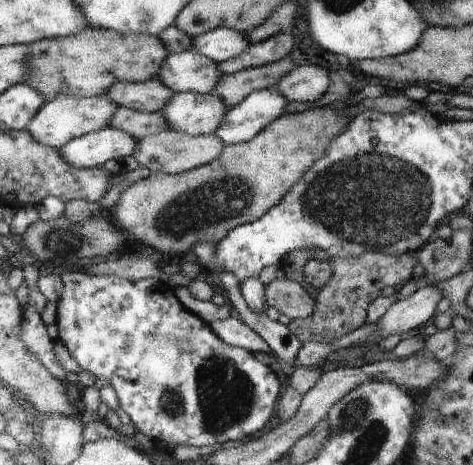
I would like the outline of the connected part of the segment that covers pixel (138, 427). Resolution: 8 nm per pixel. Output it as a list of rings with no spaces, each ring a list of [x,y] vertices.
[[[85,270],[68,271],[60,274],[60,280],[63,284],[62,296],[56,303],[56,326],[58,327],[59,337],[62,343],[74,356],[74,360],[78,362],[80,368],[84,372],[94,374],[96,378],[110,382],[110,385],[116,391],[118,398],[118,406],[130,416],[132,424],[135,426],[135,432],[142,432],[144,436],[148,436],[154,440],[161,440],[160,443],[174,449],[176,446],[214,446],[214,444],[224,444],[224,442],[243,442],[251,437],[256,436],[256,432],[260,432],[264,428],[264,424],[268,422],[274,404],[278,400],[280,394],[280,382],[276,380],[276,376],[270,372],[268,366],[264,366],[262,362],[258,362],[250,351],[244,350],[242,347],[230,346],[221,339],[217,333],[209,326],[209,323],[191,313],[186,307],[182,306],[176,296],[172,296],[172,286],[166,280],[140,279],[128,280],[119,276],[92,276]]]

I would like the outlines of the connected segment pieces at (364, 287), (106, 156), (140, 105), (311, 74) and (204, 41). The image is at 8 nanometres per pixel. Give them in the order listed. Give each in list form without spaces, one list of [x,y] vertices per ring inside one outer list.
[[[310,248],[289,253],[280,260],[281,270],[285,278],[298,282],[312,293],[314,310],[304,319],[290,320],[288,330],[298,338],[301,343],[322,342],[330,344],[356,330],[365,324],[367,319],[367,306],[381,295],[387,286],[402,287],[414,278],[412,270],[416,266],[416,253],[406,253],[402,256],[386,255],[379,252],[362,252],[360,256],[335,256],[328,258],[332,266],[332,278],[326,286],[316,290],[304,278],[304,266],[310,260]]]
[[[106,127],[75,138],[59,148],[69,166],[99,168],[112,158],[126,158],[137,150],[139,140],[124,130]]]
[[[157,78],[141,83],[120,81],[108,92],[108,98],[118,107],[150,113],[163,112],[173,96],[174,92]]]
[[[296,65],[280,82],[277,90],[290,102],[300,102],[306,107],[323,104],[322,94],[327,94],[333,77],[325,68],[314,65]]]
[[[226,27],[215,28],[192,37],[192,44],[194,44],[192,50],[216,63],[238,58],[250,48],[246,33]]]

